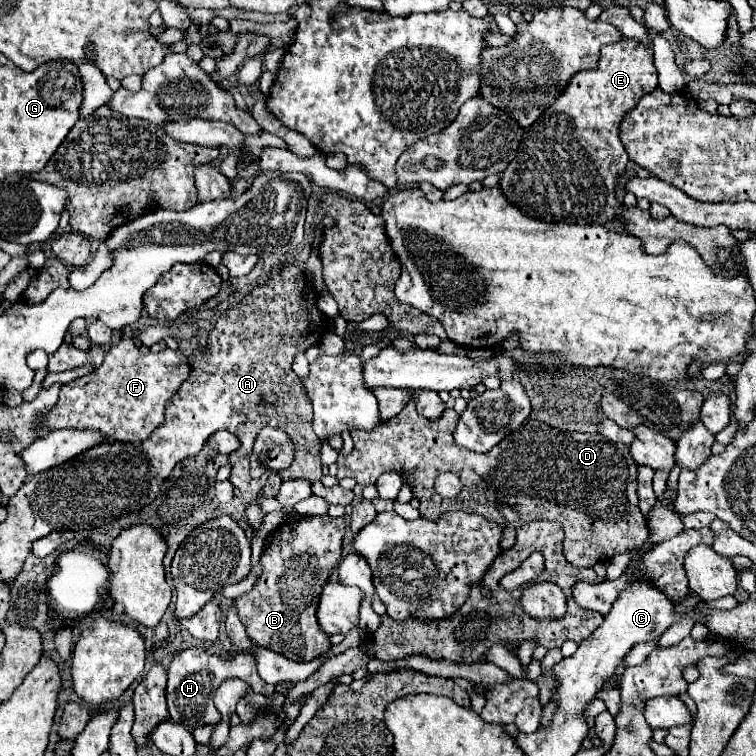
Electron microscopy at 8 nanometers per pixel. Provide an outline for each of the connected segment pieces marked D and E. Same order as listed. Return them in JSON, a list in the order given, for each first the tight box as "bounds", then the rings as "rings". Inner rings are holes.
[{"bounds":[337,400,647,566],"rings":[[[409,400],[401,414],[393,420],[387,420],[373,428],[371,432],[353,430],[353,452],[339,454],[337,458],[337,480],[355,478],[357,484],[375,484],[377,478],[385,472],[396,472],[403,476],[405,484],[419,498],[419,512],[423,518],[437,520],[443,512],[463,510],[469,514],[481,514],[487,520],[501,520],[499,510],[495,508],[499,502],[517,506],[521,512],[521,520],[559,520],[565,528],[565,548],[571,548],[571,554],[589,554],[591,566],[597,562],[611,560],[617,554],[625,554],[629,550],[639,548],[647,540],[647,524],[637,506],[637,464],[631,460],[629,448],[623,444],[613,444],[605,440],[599,432],[591,436],[587,432],[567,432],[549,428],[539,420],[525,420],[521,428],[513,430],[505,440],[501,440],[487,454],[477,454],[467,448],[461,448],[453,440],[453,430],[459,422],[459,414],[455,410],[445,410],[441,420],[425,420],[415,410],[415,400]],[[441,472],[453,472],[459,476],[463,488],[457,498],[445,500],[441,498],[433,484]]]},{"bounds":[499,40,741,266],"rings":[[[621,40],[621,42],[617,42],[617,44],[603,46],[603,48],[601,48],[601,58],[599,58],[597,70],[595,70],[595,72],[579,72],[579,74],[569,82],[569,88],[565,88],[565,92],[559,96],[557,104],[553,104],[553,108],[549,108],[549,112],[545,112],[545,116],[541,116],[541,120],[537,120],[537,124],[533,124],[533,128],[525,130],[523,140],[521,140],[521,144],[519,144],[517,156],[509,162],[509,166],[505,168],[505,172],[503,172],[501,180],[499,180],[499,188],[503,190],[503,196],[505,196],[515,208],[519,208],[523,214],[527,214],[527,216],[531,216],[531,218],[537,218],[537,220],[543,220],[543,222],[563,222],[563,224],[605,224],[605,222],[609,222],[609,220],[621,220],[625,232],[629,232],[631,236],[635,236],[635,238],[641,240],[643,252],[645,252],[645,254],[661,254],[671,242],[675,242],[675,240],[685,240],[687,244],[691,244],[691,246],[703,256],[703,260],[705,260],[709,266],[713,266],[713,264],[717,262],[715,248],[733,248],[733,250],[737,252],[737,256],[741,258],[741,254],[739,254],[739,242],[731,236],[729,228],[725,228],[725,226],[701,228],[701,226],[693,226],[693,224],[679,222],[679,220],[673,218],[673,216],[667,216],[665,220],[657,220],[657,218],[649,216],[649,212],[641,210],[639,206],[631,206],[631,208],[629,208],[629,206],[621,204],[621,202],[615,198],[617,176],[619,176],[619,172],[625,170],[625,166],[627,166],[627,162],[629,162],[629,156],[627,156],[627,152],[625,152],[625,148],[623,148],[623,144],[621,144],[621,140],[619,140],[619,124],[621,124],[623,116],[625,116],[627,112],[631,112],[631,110],[637,106],[637,102],[641,100],[641,96],[653,92],[655,88],[657,88],[657,68],[653,66],[653,50],[651,50],[651,48],[647,48],[647,46],[643,46],[641,42],[635,42],[635,40]]]}]

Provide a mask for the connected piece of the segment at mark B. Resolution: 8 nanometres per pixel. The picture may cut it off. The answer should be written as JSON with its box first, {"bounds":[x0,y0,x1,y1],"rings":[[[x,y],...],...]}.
{"bounds":[235,514,345,662],"rings":[[[325,514],[325,516],[285,518],[277,526],[277,530],[265,538],[265,548],[259,558],[263,572],[249,592],[235,598],[239,618],[253,644],[261,648],[269,648],[295,662],[309,662],[329,652],[331,648],[329,636],[321,630],[315,614],[317,614],[321,590],[341,560],[343,536],[345,536],[345,518],[331,518]]]}

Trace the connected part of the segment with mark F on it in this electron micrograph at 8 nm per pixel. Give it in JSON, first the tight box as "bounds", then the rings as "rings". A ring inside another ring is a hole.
{"bounds":[39,338,189,442],"rings":[[[121,338],[119,344],[111,346],[107,350],[105,362],[89,376],[83,376],[79,380],[73,380],[69,384],[63,384],[59,402],[45,414],[45,422],[39,430],[39,438],[45,436],[47,430],[53,428],[97,428],[109,436],[109,440],[119,440],[119,442],[141,442],[145,440],[157,426],[165,422],[163,410],[165,404],[171,400],[171,396],[179,390],[183,380],[189,376],[189,354],[185,348],[165,348],[161,352],[149,352],[141,354],[139,348],[133,344],[133,340]]]}

